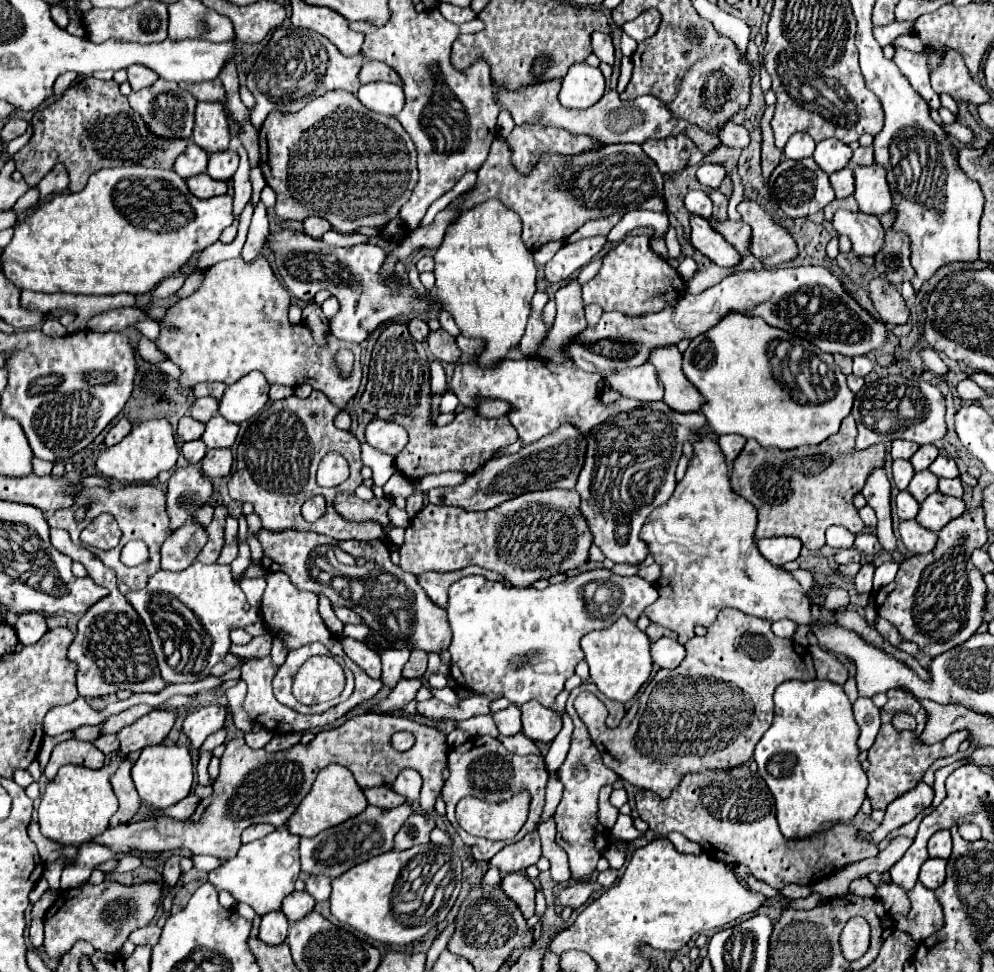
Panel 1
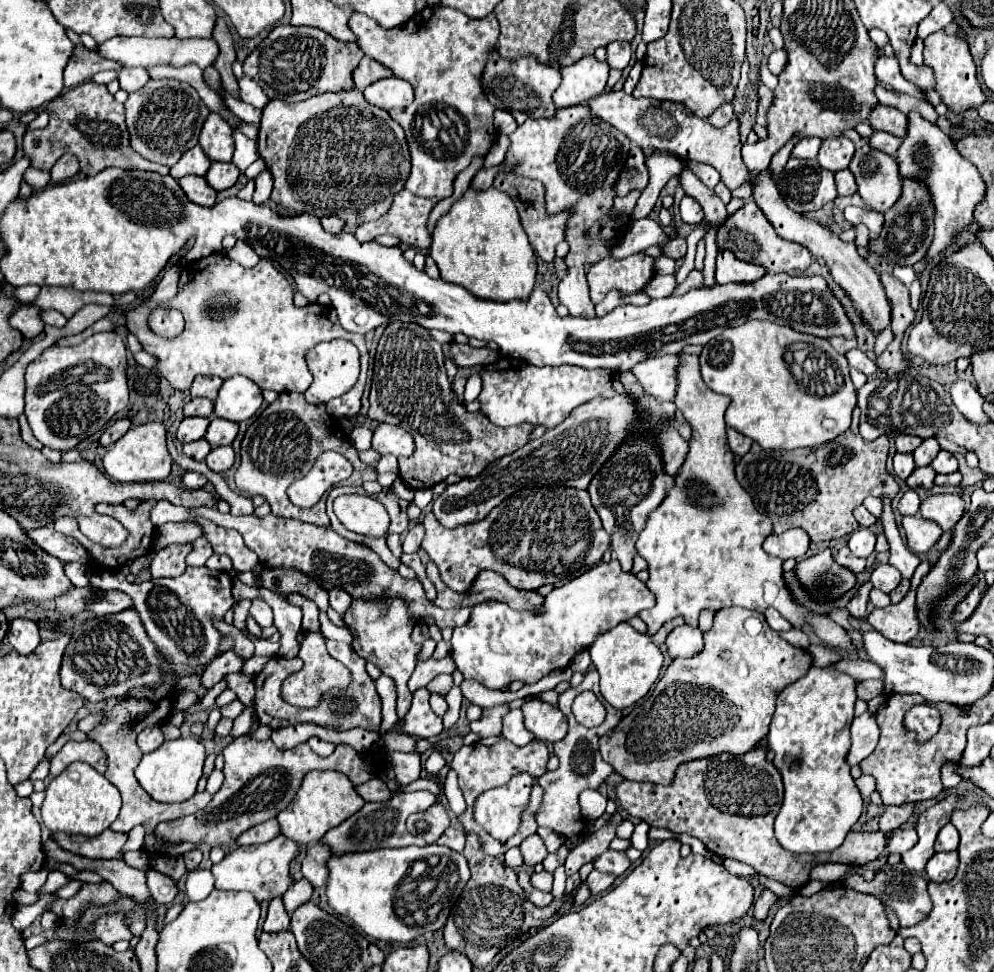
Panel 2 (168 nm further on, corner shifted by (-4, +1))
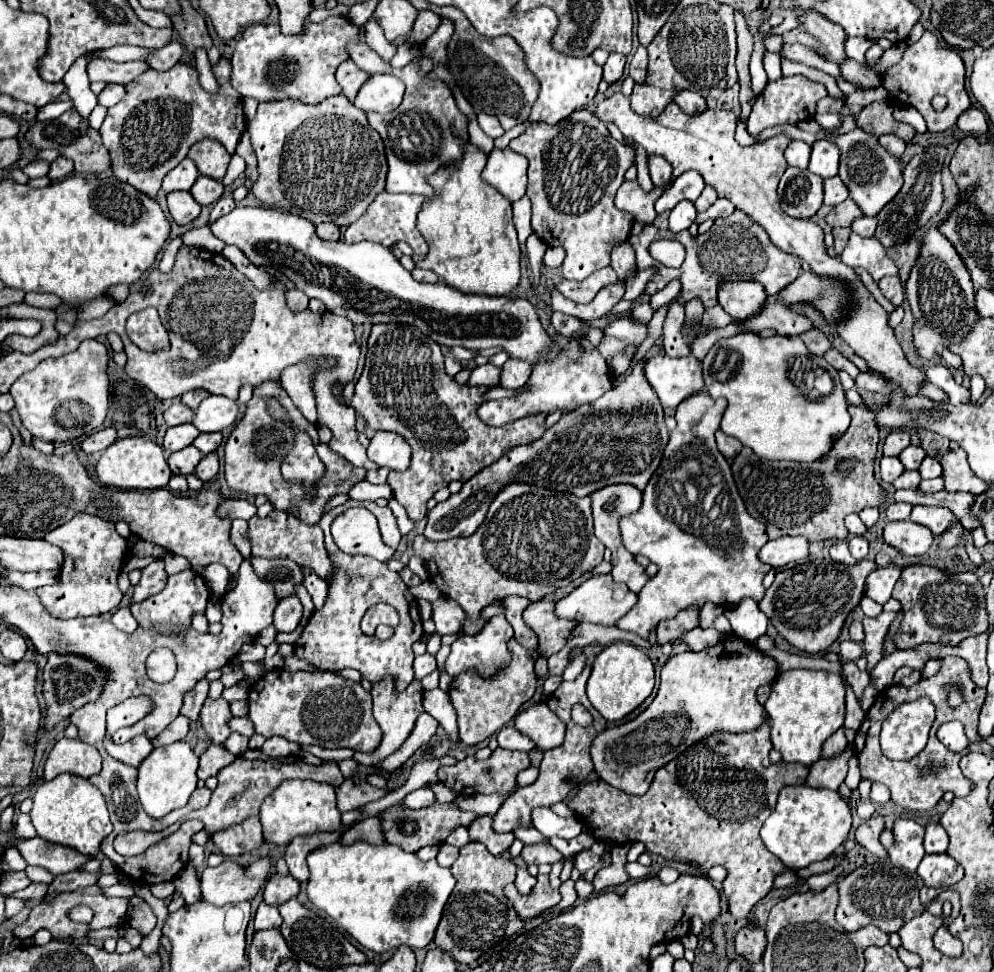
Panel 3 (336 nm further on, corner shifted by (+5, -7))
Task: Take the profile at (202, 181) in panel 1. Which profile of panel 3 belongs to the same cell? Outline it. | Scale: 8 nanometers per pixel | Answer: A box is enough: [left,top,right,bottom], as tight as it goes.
[167,191,201,225]

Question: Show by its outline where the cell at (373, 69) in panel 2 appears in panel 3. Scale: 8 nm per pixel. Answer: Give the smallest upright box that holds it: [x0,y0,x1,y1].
[335,59,369,101]

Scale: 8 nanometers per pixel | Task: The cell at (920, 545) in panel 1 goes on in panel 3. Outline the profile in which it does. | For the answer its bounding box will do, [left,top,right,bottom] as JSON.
[883,521,933,557]

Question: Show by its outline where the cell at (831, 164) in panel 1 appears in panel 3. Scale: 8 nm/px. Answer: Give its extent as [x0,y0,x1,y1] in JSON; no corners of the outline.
[809,141,839,179]

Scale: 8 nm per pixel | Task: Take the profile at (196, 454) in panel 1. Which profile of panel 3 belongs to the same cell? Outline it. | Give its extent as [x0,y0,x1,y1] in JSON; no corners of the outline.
[167,445,201,475]

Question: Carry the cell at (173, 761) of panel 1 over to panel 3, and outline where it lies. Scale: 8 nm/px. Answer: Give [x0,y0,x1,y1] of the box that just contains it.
[137,741,199,819]

